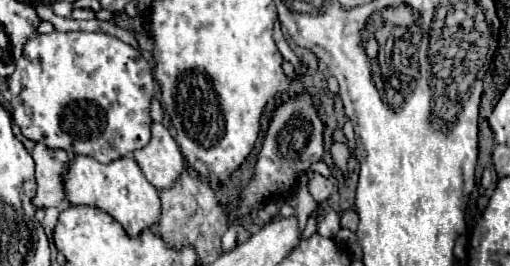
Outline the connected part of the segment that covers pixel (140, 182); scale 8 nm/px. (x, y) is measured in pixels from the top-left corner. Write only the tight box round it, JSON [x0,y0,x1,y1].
[64,156,160,236]

